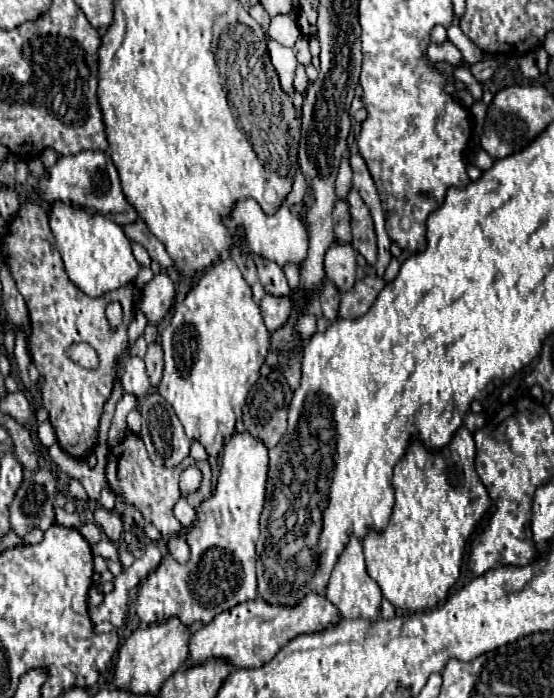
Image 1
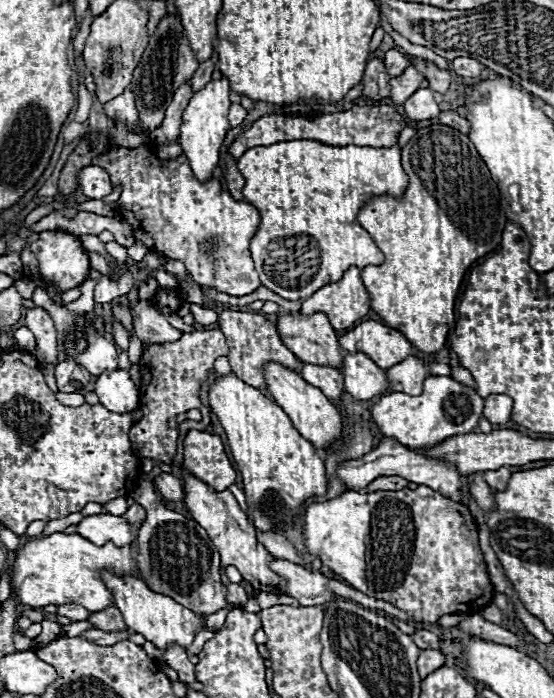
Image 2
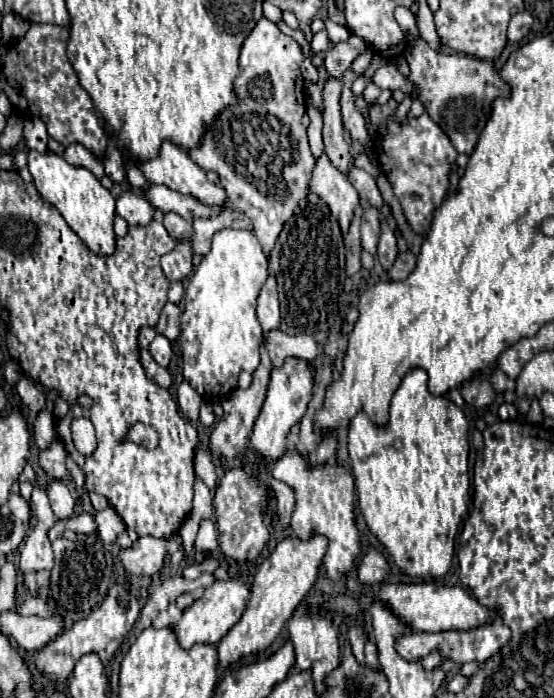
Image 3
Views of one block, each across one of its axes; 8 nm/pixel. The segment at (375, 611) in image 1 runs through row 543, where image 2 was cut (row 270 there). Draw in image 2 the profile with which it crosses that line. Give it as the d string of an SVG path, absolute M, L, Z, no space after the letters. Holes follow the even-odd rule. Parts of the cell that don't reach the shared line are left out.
M360 268L344 272L340 282L320 288L312 298L302 302L302 314L312 316L324 312L330 318L334 330L346 330L368 314L368 292L360 278Z

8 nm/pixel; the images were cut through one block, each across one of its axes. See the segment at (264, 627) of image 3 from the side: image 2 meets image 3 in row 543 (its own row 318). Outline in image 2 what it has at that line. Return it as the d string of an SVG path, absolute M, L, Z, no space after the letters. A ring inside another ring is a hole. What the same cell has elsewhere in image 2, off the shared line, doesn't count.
M284 314L278 318L282 342L306 364L332 366L342 370L342 352L336 330L330 326L324 314Z

